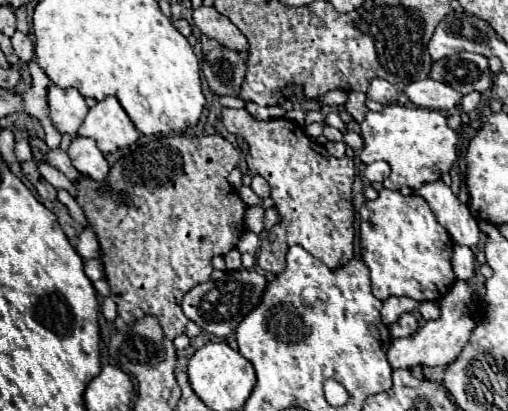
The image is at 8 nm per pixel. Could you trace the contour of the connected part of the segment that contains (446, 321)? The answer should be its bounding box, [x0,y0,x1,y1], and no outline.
[388,281,480,369]

